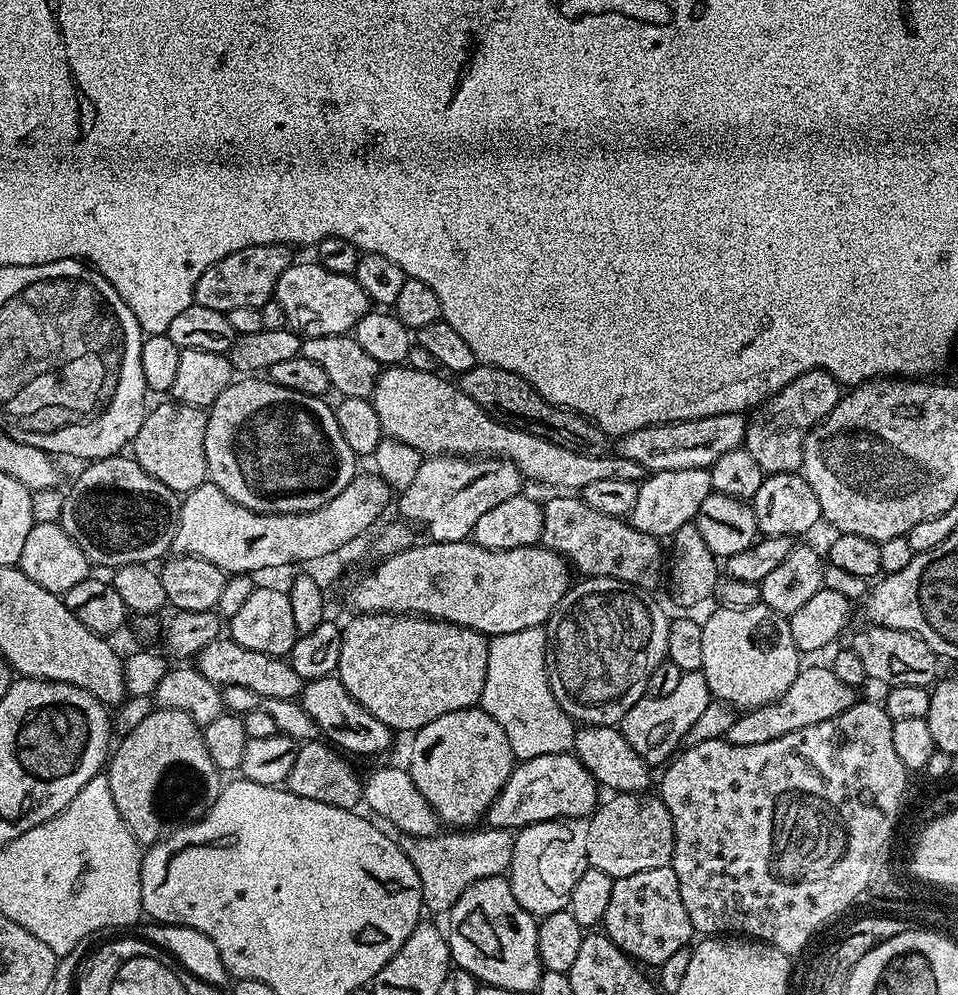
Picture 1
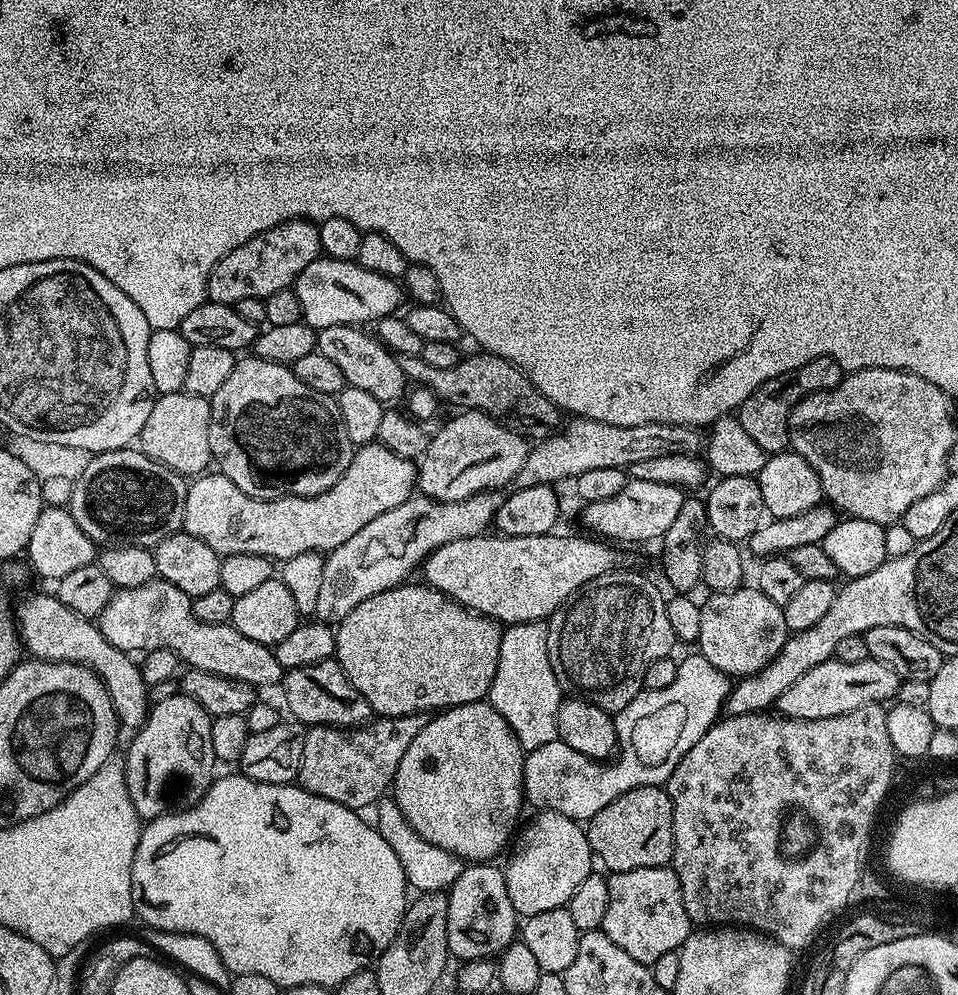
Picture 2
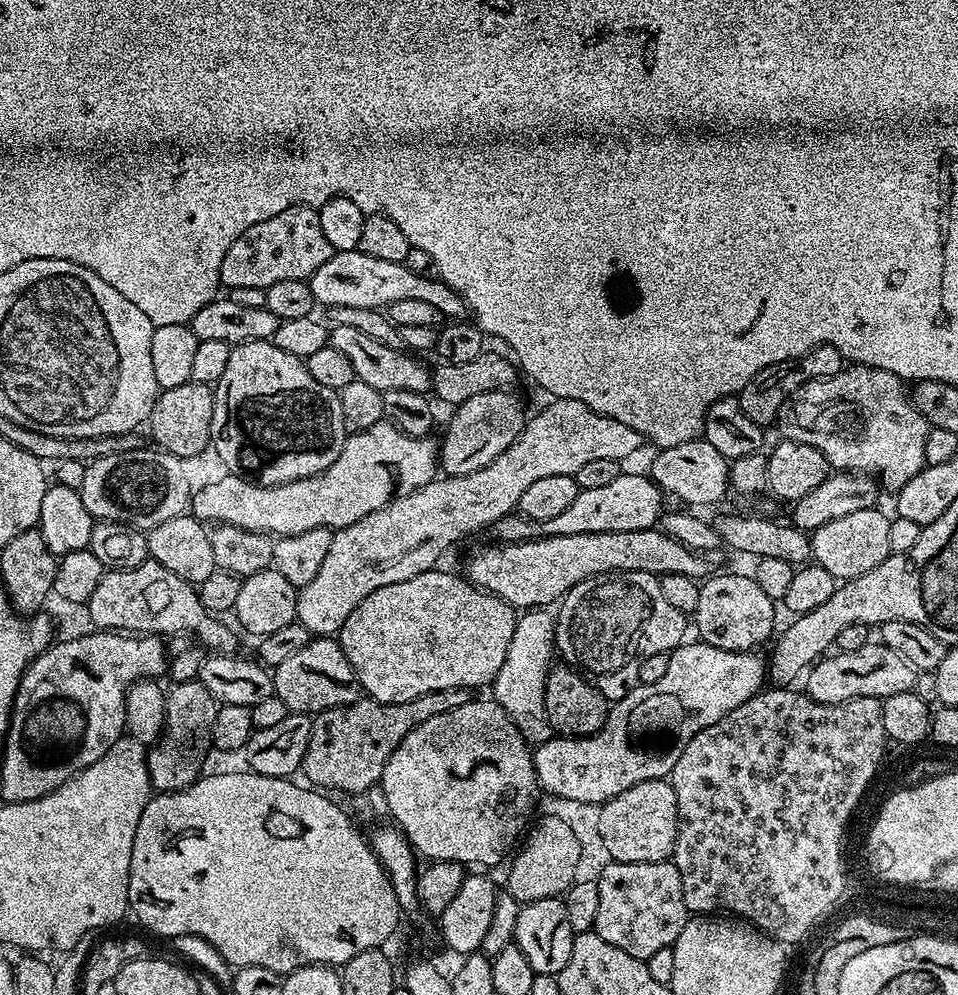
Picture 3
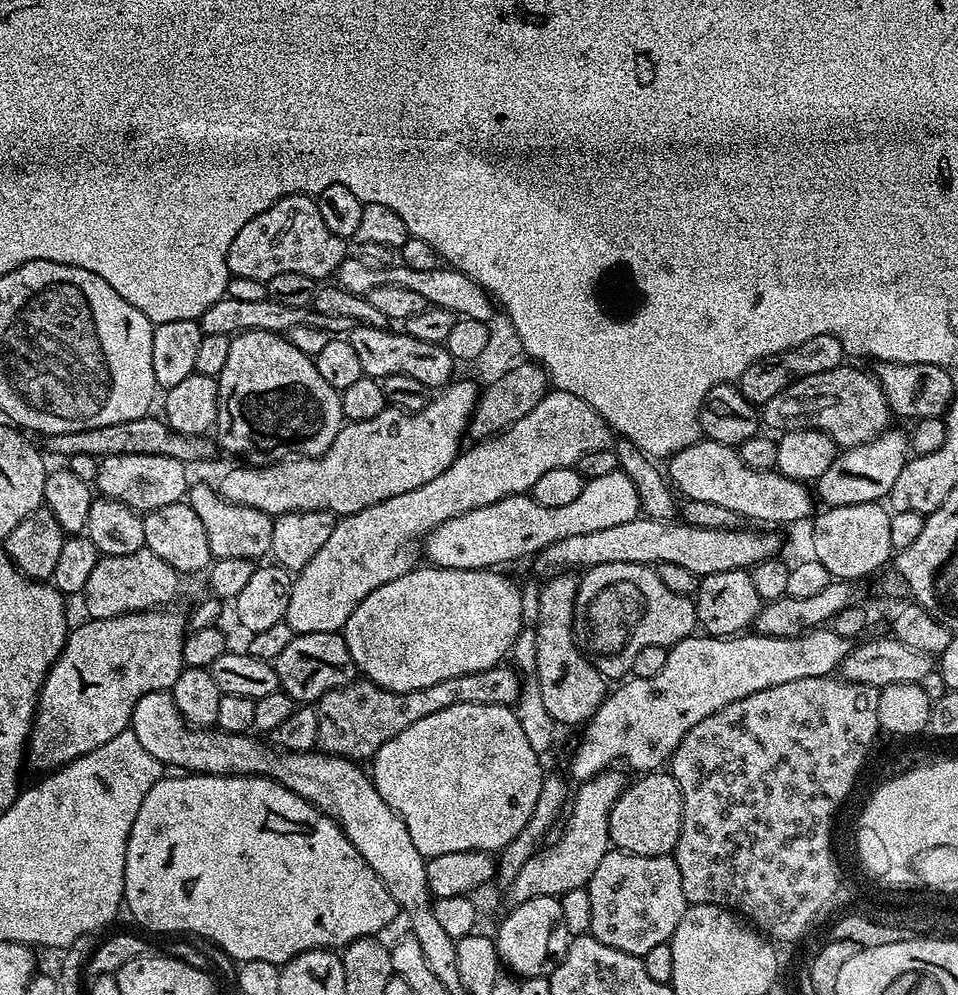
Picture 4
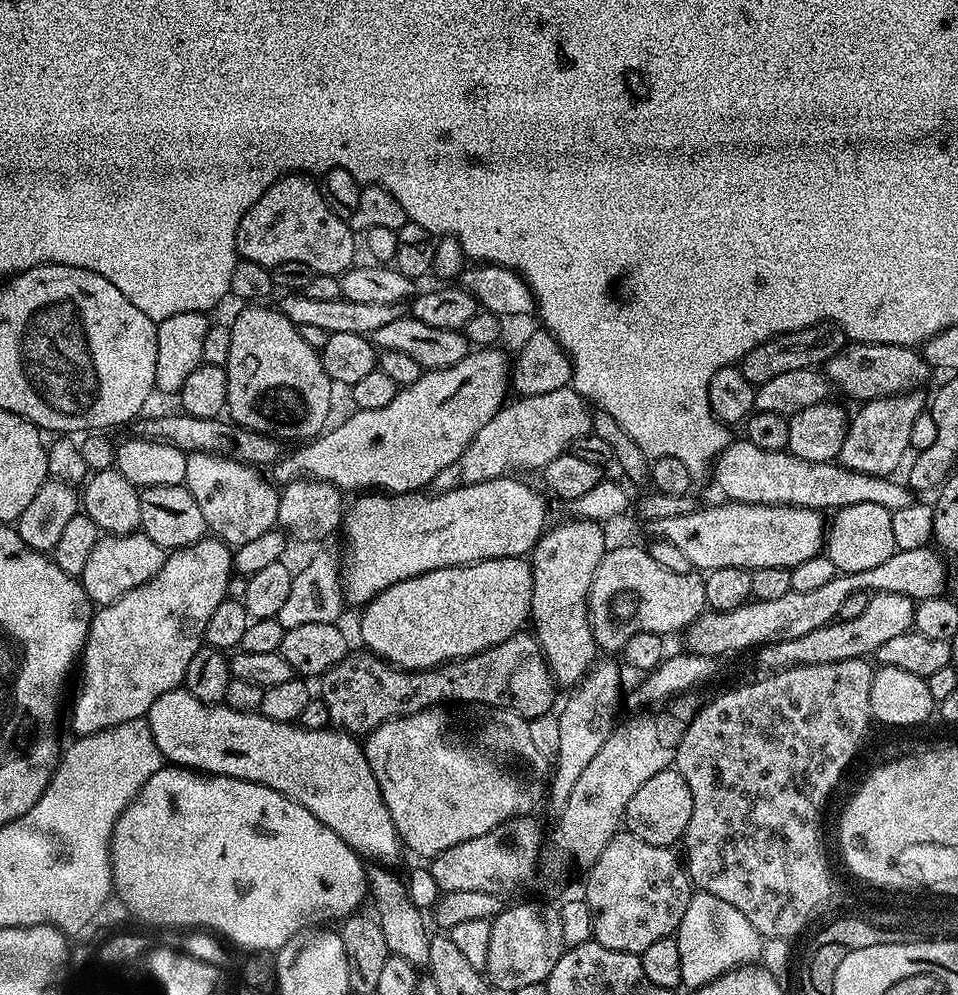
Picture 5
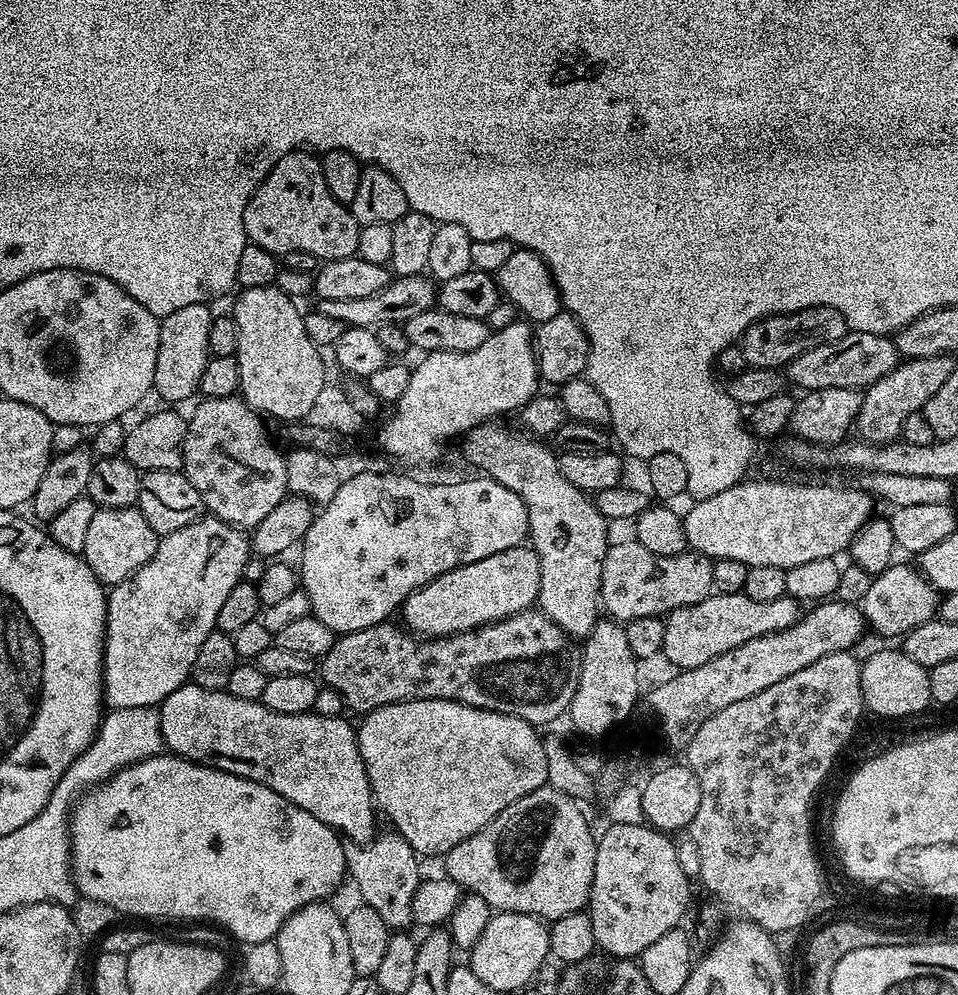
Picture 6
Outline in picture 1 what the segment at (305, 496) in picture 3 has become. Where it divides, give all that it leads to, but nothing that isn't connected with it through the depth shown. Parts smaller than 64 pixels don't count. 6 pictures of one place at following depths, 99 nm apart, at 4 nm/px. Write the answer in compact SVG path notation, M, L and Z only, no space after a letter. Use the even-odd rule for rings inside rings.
M358 474L350 482L350 486L346 486L346 490L338 494L338 498L330 498L326 506L313 512L299 512L297 516L287 516L246 510L246 506L238 506L238 502L226 498L226 494L218 490L218 486L205 482L181 499L180 517L176 523L176 537L172 548L181 556L206 558L206 562L214 562L214 566L221 568L225 574L251 574L266 566L300 566L310 558L321 557L322 554L345 545L350 539L365 535L369 531L367 528L387 510L388 495L390 489L378 475Z

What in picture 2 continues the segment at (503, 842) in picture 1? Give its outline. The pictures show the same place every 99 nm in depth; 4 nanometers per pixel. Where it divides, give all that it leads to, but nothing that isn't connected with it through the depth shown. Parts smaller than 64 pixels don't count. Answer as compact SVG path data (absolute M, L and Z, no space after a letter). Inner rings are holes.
M385 794L381 800L376 801L375 812L374 826L380 831L382 838L390 842L390 850L398 854L398 862L402 862L402 870L404 877L408 879L409 889L422 893L447 890L452 887L458 874L466 866L465 861L459 856L450 854L450 850L442 850L442 846L434 846L434 842L426 842L426 838L422 838L422 834L418 834L418 830L414 830L414 826L406 822L402 810L391 795Z

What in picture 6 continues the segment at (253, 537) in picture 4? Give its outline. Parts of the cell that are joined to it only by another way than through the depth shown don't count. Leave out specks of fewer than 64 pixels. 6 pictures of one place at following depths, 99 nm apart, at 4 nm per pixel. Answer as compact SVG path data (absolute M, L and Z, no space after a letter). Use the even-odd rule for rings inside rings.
M239 395L204 398L188 420L183 474L217 520L251 530L289 495L285 453L268 441L265 421Z

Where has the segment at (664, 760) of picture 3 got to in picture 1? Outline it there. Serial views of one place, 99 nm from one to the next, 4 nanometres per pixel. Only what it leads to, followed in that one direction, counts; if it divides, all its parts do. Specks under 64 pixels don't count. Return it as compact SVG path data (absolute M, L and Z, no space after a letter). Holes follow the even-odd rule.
M703 671L686 672L683 673L681 681L673 693L665 697L645 695L643 700L639 700L624 715L624 719L620 721L618 727L624 733L626 742L630 742L630 746L634 746L636 753L648 765L656 766L660 763L663 765L673 759L674 753L687 737L690 726L694 726L694 722L698 722L702 710L706 710L706 706L713 698ZM541 754L538 758L519 761L513 767L506 786L502 786L498 798L494 798L488 808L486 824L490 828L519 830L547 820L573 822L579 816L587 818L598 807L596 792L596 779L580 767L580 760L575 754Z

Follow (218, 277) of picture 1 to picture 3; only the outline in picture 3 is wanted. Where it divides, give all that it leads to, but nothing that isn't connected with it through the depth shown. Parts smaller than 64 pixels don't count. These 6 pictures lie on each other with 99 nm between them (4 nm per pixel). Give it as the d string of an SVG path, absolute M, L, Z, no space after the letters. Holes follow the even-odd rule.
M295 204L282 214L274 214L274 218L266 218L266 222L258 222L258 226L250 226L246 234L242 234L226 250L226 258L222 258L220 283L225 289L238 286L258 286L267 289L283 279L307 281L326 262L330 262L333 254L329 240L322 230L322 222L318 222L318 211L310 204Z

